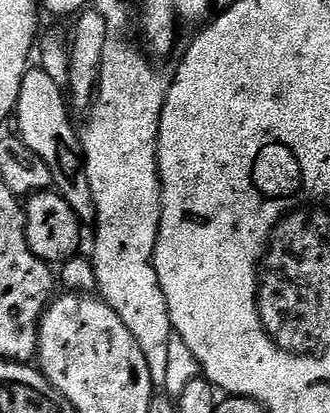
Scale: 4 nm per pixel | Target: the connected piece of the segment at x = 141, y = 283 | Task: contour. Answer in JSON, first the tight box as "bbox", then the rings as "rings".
{"bbox":[79,39,173,386],"rings":[[[109,39],[100,67],[98,91],[87,113],[88,125],[82,128],[79,137],[96,207],[96,241],[92,244],[90,259],[96,271],[98,296],[110,306],[110,310],[114,310],[114,314],[118,314],[118,318],[122,318],[126,330],[130,330],[130,334],[138,342],[138,350],[142,350],[142,355],[146,357],[146,366],[150,366],[153,385],[162,386],[166,382],[169,356],[167,343],[173,331],[170,310],[166,306],[166,294],[162,294],[154,263],[156,239],[160,233],[162,195],[160,167],[156,165],[156,135],[160,129],[160,115],[168,97],[170,80],[152,65],[155,63],[141,49],[140,52],[128,40]]]}

